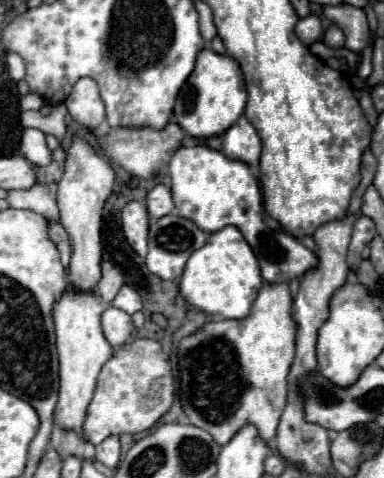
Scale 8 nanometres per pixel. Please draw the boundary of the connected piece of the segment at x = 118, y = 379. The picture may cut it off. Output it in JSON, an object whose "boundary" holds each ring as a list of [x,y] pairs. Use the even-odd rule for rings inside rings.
{"boundary":[[[134,339],[116,349],[112,359],[102,367],[94,397],[88,405],[84,437],[90,443],[100,443],[110,435],[150,431],[162,415],[174,405],[174,375],[168,355],[156,339]]]}

